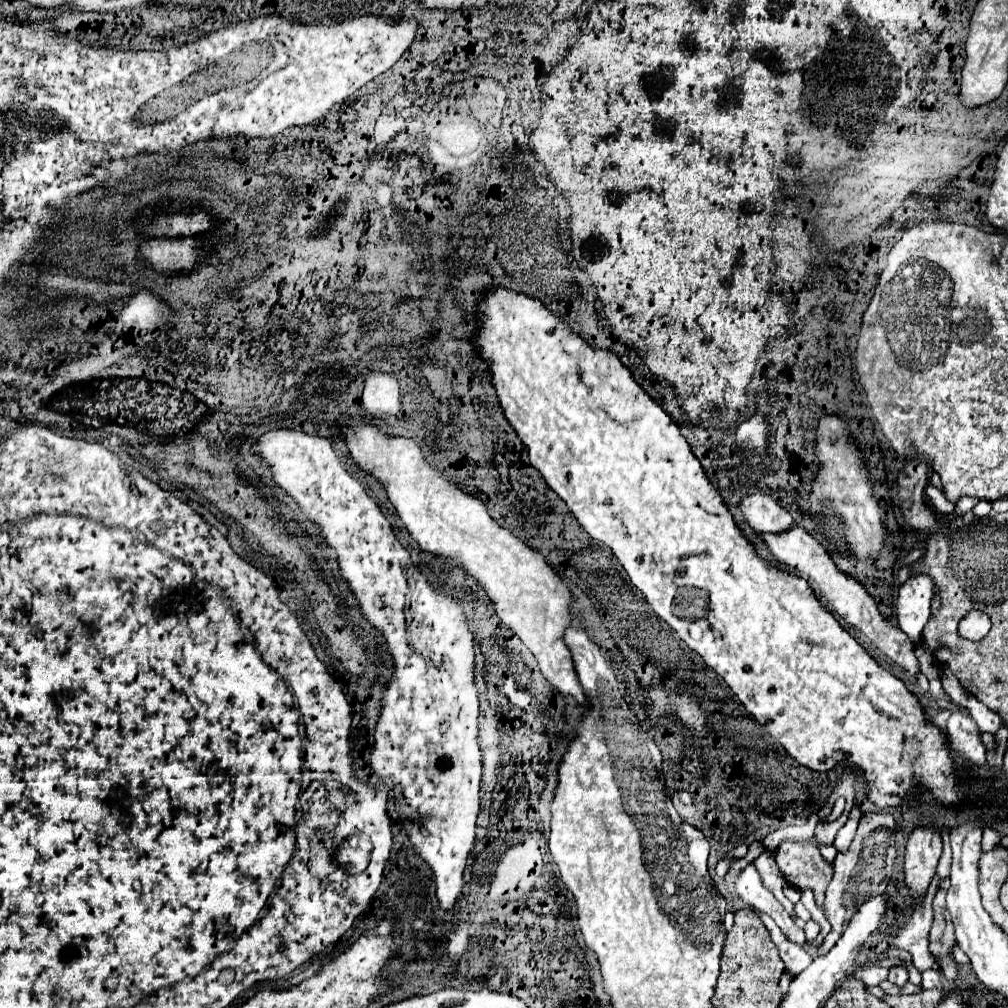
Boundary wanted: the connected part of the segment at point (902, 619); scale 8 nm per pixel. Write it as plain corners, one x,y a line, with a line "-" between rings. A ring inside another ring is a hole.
917,575
907,579
897,593
897,621
899,627
907,633
913,645
921,643
921,631
931,613
931,595
933,581
929,575

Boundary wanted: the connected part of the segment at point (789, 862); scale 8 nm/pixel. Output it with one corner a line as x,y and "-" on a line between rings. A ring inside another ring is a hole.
785,841
777,849
777,867
785,879
795,883
807,883
815,893
815,901
824,912
825,889
833,877
833,867
827,865
815,843
793,843

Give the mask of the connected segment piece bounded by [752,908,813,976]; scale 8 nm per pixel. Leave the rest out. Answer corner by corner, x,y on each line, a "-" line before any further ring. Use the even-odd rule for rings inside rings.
752,908
752,910
759,915
759,918
763,921
765,927
769,931
771,939
778,948
779,955
784,962
787,971
793,976
797,976
801,971
805,970
813,961
807,951
789,941
768,915
765,915
754,908

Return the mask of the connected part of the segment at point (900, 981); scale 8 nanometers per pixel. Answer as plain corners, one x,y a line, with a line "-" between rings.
897,965
897,967
891,967
889,969
889,981
895,983
895,985
905,985
905,981
909,979
909,973
903,965

